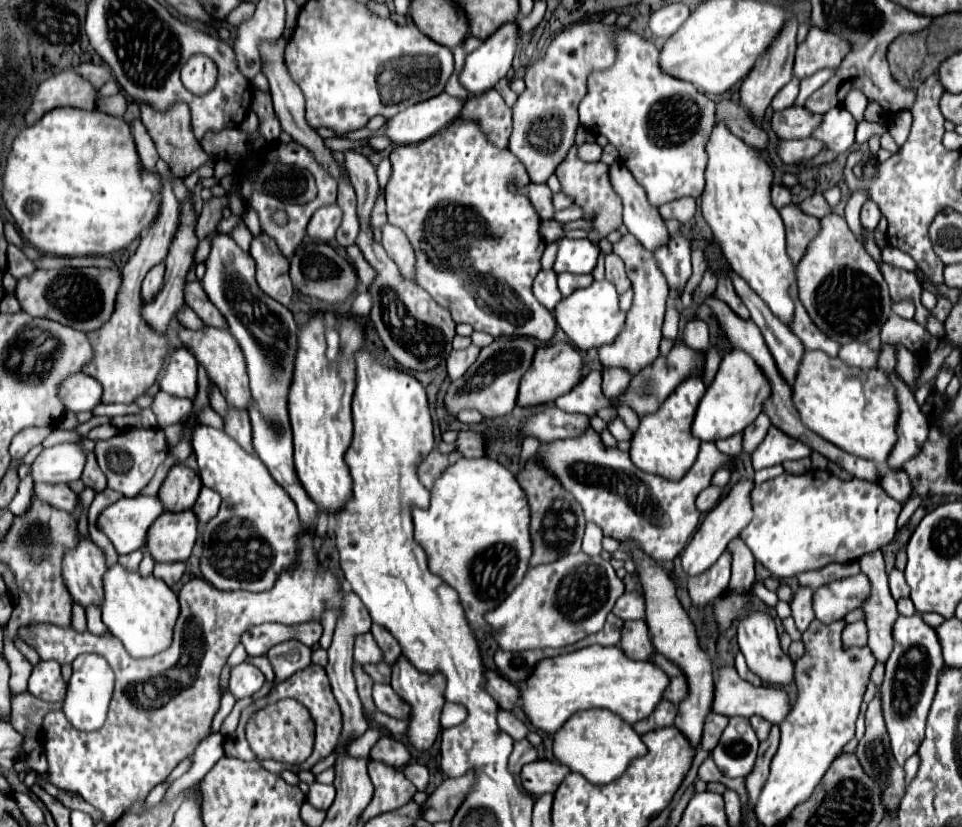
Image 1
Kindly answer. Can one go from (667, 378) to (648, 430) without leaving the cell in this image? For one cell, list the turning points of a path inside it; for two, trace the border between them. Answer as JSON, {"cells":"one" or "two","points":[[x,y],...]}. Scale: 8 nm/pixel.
{"cells":"two","points":[[639,417],[658,411],[661,403],[671,395],[685,377],[692,374],[702,376]]}

